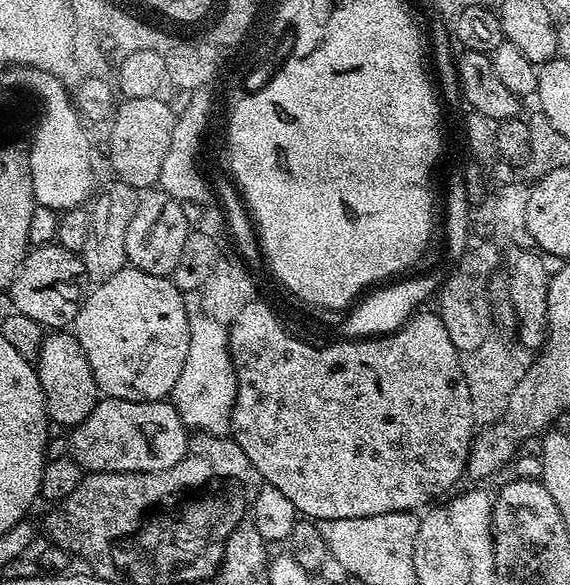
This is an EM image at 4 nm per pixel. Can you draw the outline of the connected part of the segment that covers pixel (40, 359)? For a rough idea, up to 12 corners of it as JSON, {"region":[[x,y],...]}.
{"region":[[48,331],[33,363],[50,420],[70,430],[101,393],[70,331]]}

